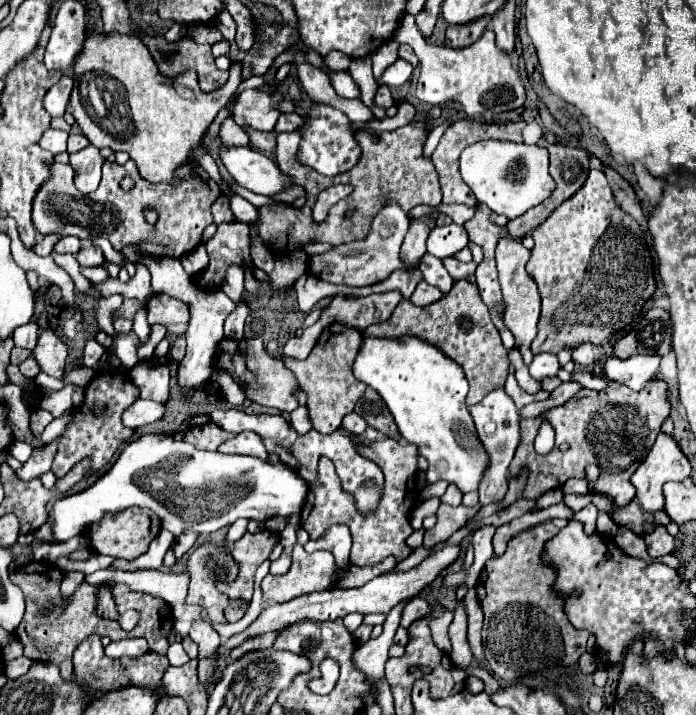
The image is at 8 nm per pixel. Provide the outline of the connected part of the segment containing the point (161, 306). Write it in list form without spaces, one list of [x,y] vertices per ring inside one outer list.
[[[154,294],[146,308],[148,308],[150,322],[160,322],[160,324],[170,326],[170,324],[188,324],[188,320],[190,320],[186,304],[170,298],[170,296]]]

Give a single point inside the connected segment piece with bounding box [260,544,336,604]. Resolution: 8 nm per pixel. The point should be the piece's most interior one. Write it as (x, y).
(310, 572)

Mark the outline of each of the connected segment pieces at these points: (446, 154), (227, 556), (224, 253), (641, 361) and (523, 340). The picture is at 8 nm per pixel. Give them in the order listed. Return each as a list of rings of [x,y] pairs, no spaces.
[[[458,120],[454,124],[450,124],[446,128],[446,132],[442,134],[436,150],[432,152],[432,162],[434,168],[438,172],[438,180],[442,186],[442,204],[466,204],[470,206],[470,188],[466,188],[466,184],[462,184],[460,178],[460,170],[458,170],[458,158],[462,154],[462,150],[474,142],[480,140],[488,140],[488,138],[500,138],[500,140],[510,140],[510,142],[522,142],[522,134],[520,130],[524,128],[524,122],[504,122],[504,124],[482,124],[482,122],[474,122],[474,120]]]
[[[202,542],[198,548],[192,550],[192,554],[188,556],[188,572],[190,572],[190,588],[188,588],[188,596],[186,596],[186,604],[198,604],[202,608],[206,608],[208,612],[208,620],[215,623],[225,623],[226,619],[222,616],[222,608],[228,604],[228,596],[222,594],[216,588],[216,580],[222,582],[232,582],[238,576],[238,562],[232,558],[228,548],[222,546],[214,546],[212,542]]]
[[[240,222],[218,226],[216,234],[206,242],[210,264],[204,272],[198,274],[198,278],[196,278],[198,286],[202,286],[206,290],[220,288],[226,268],[230,264],[238,264],[246,272],[246,290],[260,292],[258,280],[252,276],[250,268],[246,266],[246,264],[252,264],[250,250],[248,250],[248,242],[250,242],[248,232],[250,232],[250,228]]]
[[[630,356],[630,358],[608,358],[604,364],[604,376],[626,384],[632,390],[640,390],[650,378],[654,378],[660,366],[660,356]]]
[[[502,238],[498,242],[496,248],[496,264],[498,264],[498,272],[500,272],[500,286],[502,286],[502,296],[506,302],[506,310],[504,310],[504,324],[508,326],[508,330],[514,334],[516,338],[516,348],[520,350],[524,363],[529,366],[533,360],[531,351],[531,342],[536,336],[536,324],[538,324],[538,316],[540,316],[540,296],[538,296],[538,288],[536,282],[528,276],[526,272],[526,260],[530,258],[530,250],[526,250],[522,246],[520,240],[510,240],[510,238]]]

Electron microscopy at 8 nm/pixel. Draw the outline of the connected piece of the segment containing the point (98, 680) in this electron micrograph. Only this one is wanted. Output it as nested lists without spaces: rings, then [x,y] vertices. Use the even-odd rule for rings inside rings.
[[[92,634],[88,636],[82,644],[78,644],[78,648],[74,650],[74,676],[78,678],[80,684],[84,686],[92,686],[90,692],[94,696],[102,696],[102,690],[104,694],[108,690],[114,688],[114,684],[118,684],[118,680],[122,680],[122,684],[126,686],[150,686],[150,688],[158,688],[160,686],[160,680],[162,680],[162,672],[168,668],[168,658],[164,654],[156,654],[156,652],[148,652],[144,656],[138,656],[136,660],[120,660],[120,658],[108,658],[104,654],[104,646],[100,642],[100,636],[98,634]]]

